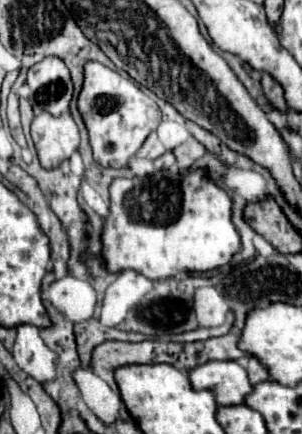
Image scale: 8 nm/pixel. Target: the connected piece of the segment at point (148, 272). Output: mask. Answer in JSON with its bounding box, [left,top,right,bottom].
[103,169,241,281]

